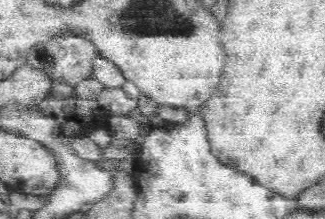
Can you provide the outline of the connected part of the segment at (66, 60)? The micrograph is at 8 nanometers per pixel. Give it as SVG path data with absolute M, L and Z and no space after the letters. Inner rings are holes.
M65 31L33 45L26 58L31 65L42 67L55 82L66 82L75 87L92 73L92 63L97 55L91 39L81 33Z

